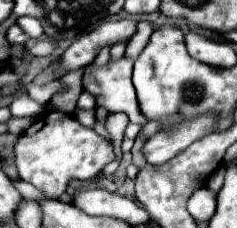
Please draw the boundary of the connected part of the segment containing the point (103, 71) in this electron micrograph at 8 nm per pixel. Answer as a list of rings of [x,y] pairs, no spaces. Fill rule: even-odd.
[[[129,57],[109,61],[101,67],[87,65],[83,71],[83,89],[95,97],[97,107],[105,107],[109,113],[123,111],[133,123],[145,125],[147,119],[137,105],[135,87],[131,83],[131,69],[133,59]],[[113,81],[121,83],[113,85]]]

